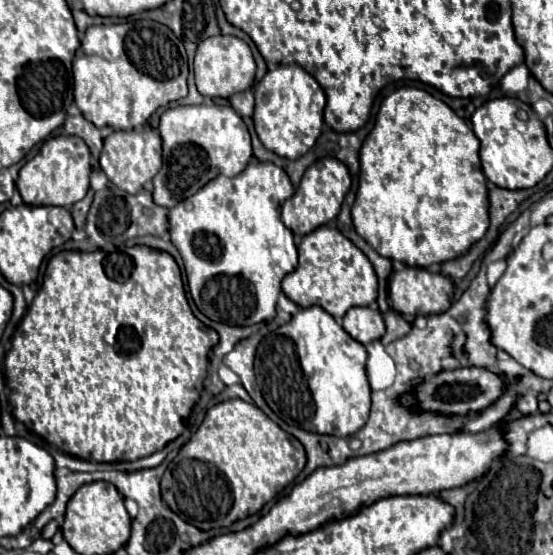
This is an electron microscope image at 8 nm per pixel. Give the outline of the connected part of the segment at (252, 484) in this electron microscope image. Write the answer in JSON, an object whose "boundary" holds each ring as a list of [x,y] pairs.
{"boundary":[[[233,398],[219,402],[207,410],[207,416],[201,422],[199,430],[167,466],[161,480],[161,496],[181,520],[193,524],[199,530],[227,528],[237,520],[257,514],[269,500],[273,500],[299,476],[299,472],[305,468],[305,462],[305,448],[297,438],[281,430],[259,408],[255,408],[255,404]]]}

